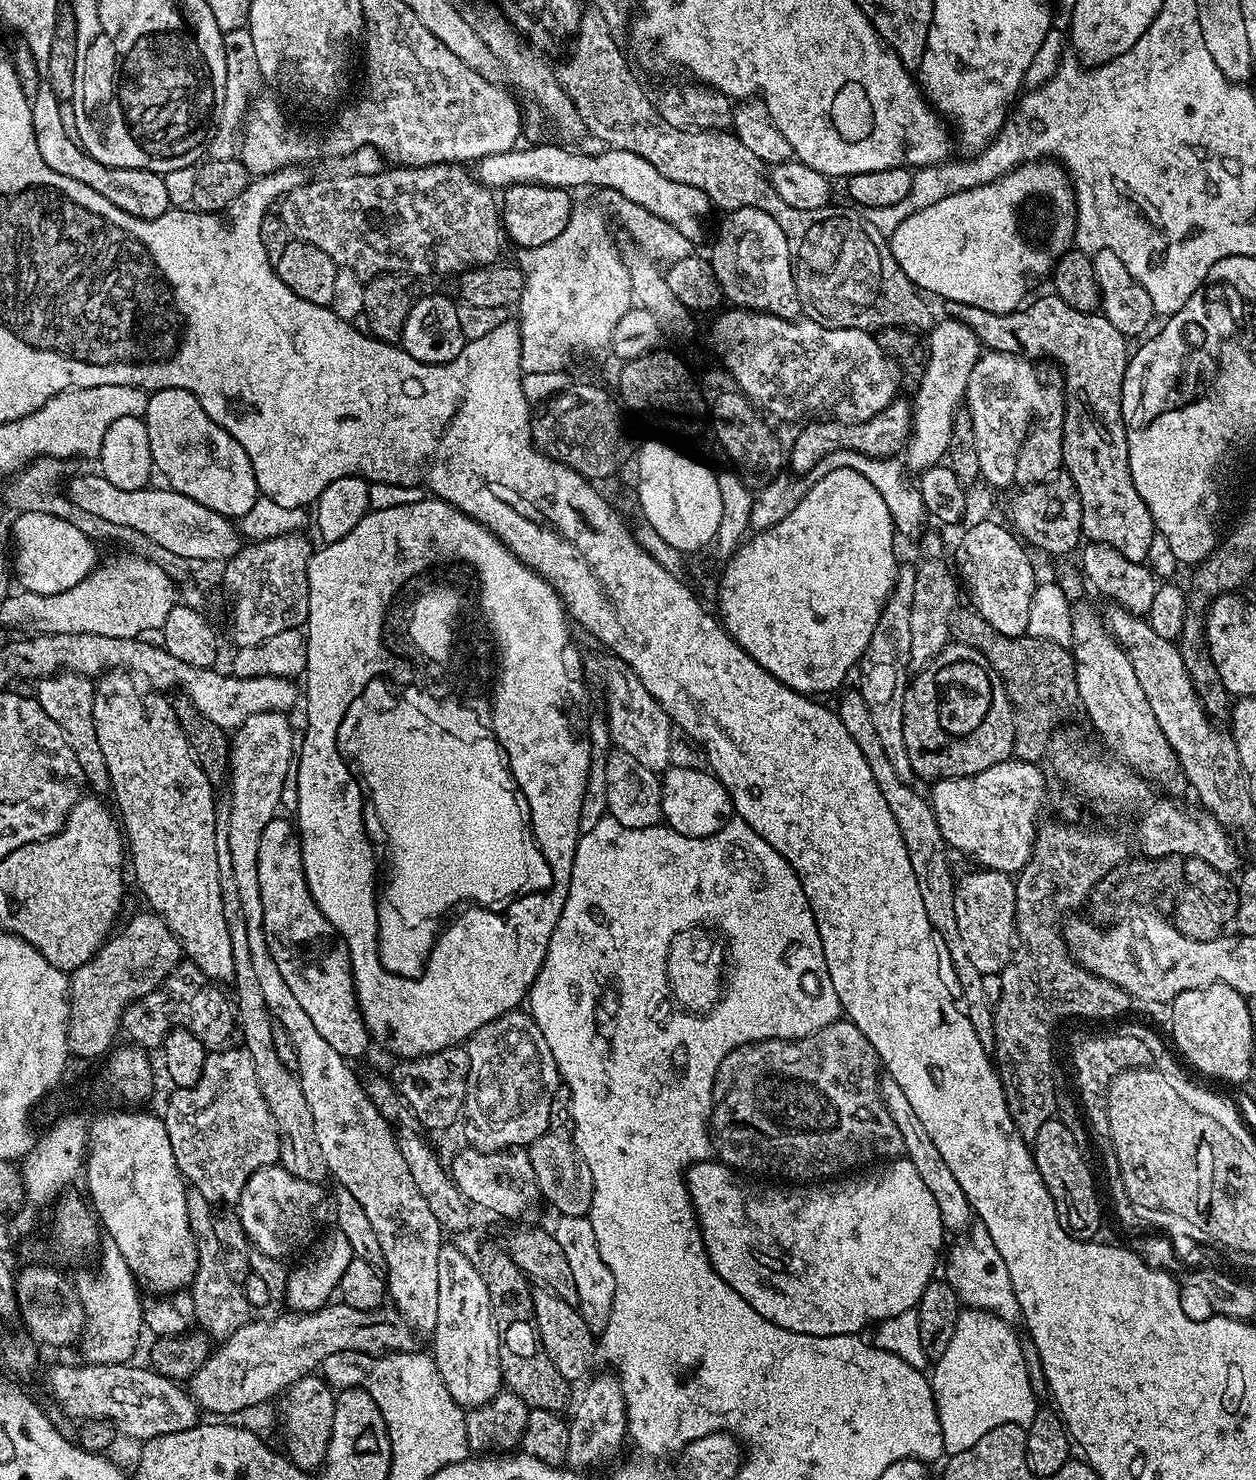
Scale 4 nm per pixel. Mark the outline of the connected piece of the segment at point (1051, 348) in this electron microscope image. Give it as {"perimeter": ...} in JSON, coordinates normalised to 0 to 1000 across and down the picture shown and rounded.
{"perimeter":[[[834,199],[834,200],[828,200],[822,206],[813,207],[807,211],[789,211],[788,209],[782,209],[782,207],[772,207],[771,205],[759,205],[754,206],[756,214],[762,216],[767,216],[775,224],[777,228],[780,229],[781,233],[788,238],[808,238],[816,242],[826,242],[825,241],[835,241],[838,243],[844,243],[844,249],[847,251],[847,258],[849,259],[849,281],[847,286],[846,286],[846,295],[846,317],[848,320],[856,326],[856,330],[858,331],[859,338],[861,339],[862,345],[862,363],[872,368],[877,368],[886,369],[887,372],[890,372],[892,374],[899,377],[900,379],[906,379],[912,380],[914,377],[916,372],[916,366],[920,361],[920,354],[918,349],[916,347],[915,343],[912,342],[906,334],[906,331],[903,330],[902,323],[900,321],[899,314],[899,301],[898,294],[896,291],[896,285],[893,282],[893,278],[893,269],[893,269],[893,258],[895,253],[898,249],[898,244],[900,243],[899,230],[890,223],[887,223],[887,220],[884,220],[884,218],[877,212],[873,211],[862,211],[861,209],[855,209],[855,207],[849,207],[849,204],[846,204],[846,201],[842,201],[840,199]]]}

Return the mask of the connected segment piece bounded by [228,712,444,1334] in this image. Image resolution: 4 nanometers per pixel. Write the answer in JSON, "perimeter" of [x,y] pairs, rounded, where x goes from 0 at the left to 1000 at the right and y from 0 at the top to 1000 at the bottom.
{"perimeter":[[[209,481],[209,482],[199,482],[199,485],[196,485],[196,488],[193,488],[190,492],[187,493],[186,497],[183,500],[183,530],[185,527],[185,541],[183,540],[183,555],[182,556],[182,568],[183,569],[183,585],[186,588],[186,597],[189,599],[189,607],[193,607],[193,618],[196,618],[196,634],[199,634],[199,648],[202,650],[202,659],[205,660],[205,664],[209,666],[209,674],[212,674],[212,680],[213,684],[221,692],[224,692],[228,696],[228,699],[231,699],[231,704],[234,704],[234,709],[237,709],[237,720],[236,727],[239,729],[240,738],[246,745],[247,751],[250,755],[250,765],[252,767],[253,772],[256,773],[256,780],[260,780],[260,789],[264,794],[268,795],[268,798],[271,802],[277,803],[280,808],[285,811],[288,817],[290,817],[297,830],[301,834],[301,839],[304,842],[304,855],[305,859],[307,860],[307,873],[311,876],[311,880],[315,886],[319,886],[322,893],[326,897],[334,901],[343,901],[347,898],[349,893],[349,845],[352,840],[353,830],[350,826],[343,820],[342,815],[339,811],[336,809],[336,805],[330,799],[330,795],[323,786],[318,778],[318,774],[314,764],[310,757],[303,753],[300,748],[294,743],[293,739],[289,732],[283,730],[283,727],[280,725],[280,722],[275,714],[269,712],[269,709],[266,709],[266,707],[263,707],[263,704],[260,704],[260,701],[256,701],[256,699],[253,699],[253,696],[250,694],[250,691],[247,691],[247,688],[244,686],[244,682],[240,682],[237,674],[234,674],[231,666],[228,666],[228,663],[225,661],[225,657],[222,657],[221,653],[218,653],[218,647],[215,645],[215,642],[212,639],[212,631],[210,630],[210,624],[209,623],[209,604],[205,601],[205,572],[209,569],[209,561],[212,561],[212,555],[215,555],[223,546],[223,537],[225,536],[225,528],[228,528],[228,520],[231,518],[231,515],[234,512],[234,500],[232,503],[232,489],[229,487],[230,484],[225,481]]]}

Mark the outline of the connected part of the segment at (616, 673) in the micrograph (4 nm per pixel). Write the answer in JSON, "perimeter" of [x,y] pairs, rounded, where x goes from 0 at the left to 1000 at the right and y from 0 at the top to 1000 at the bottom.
{"perimeter":[[[480,442],[475,446],[468,446],[465,451],[472,457],[478,459],[481,464],[481,478],[480,480],[484,484],[484,493],[488,503],[493,507],[502,509],[507,515],[511,515],[514,520],[525,523],[533,517],[533,496],[537,491],[535,486],[527,480],[527,477],[511,464],[508,455],[498,450],[498,447],[491,446],[486,442]]]}

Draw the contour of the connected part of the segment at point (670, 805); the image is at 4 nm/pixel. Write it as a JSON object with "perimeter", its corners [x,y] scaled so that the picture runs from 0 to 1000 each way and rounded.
{"perimeter":[[[533,518],[525,528],[525,539],[528,556],[544,565],[564,565],[575,561],[584,551],[583,541],[576,533],[576,529],[564,520],[557,522]]]}

